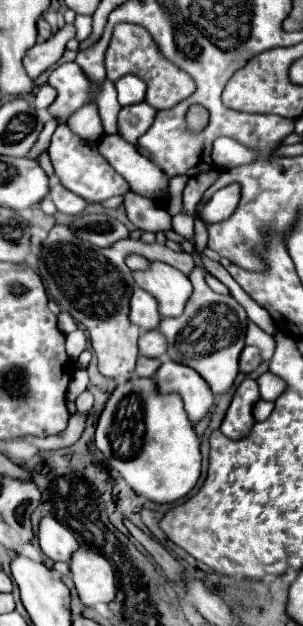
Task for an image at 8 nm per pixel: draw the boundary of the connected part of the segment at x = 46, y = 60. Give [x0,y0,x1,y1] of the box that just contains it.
[24,24,76,80]

